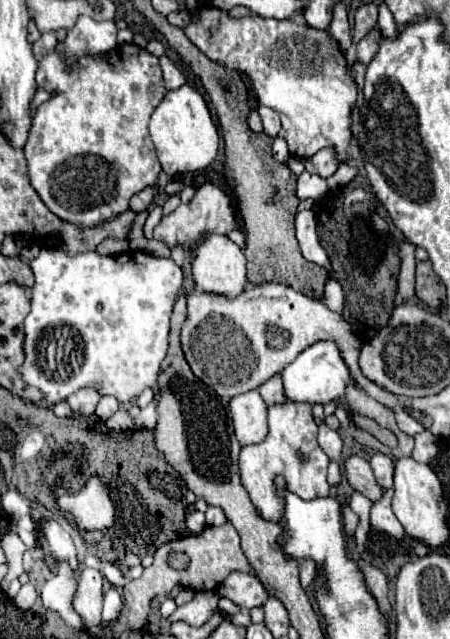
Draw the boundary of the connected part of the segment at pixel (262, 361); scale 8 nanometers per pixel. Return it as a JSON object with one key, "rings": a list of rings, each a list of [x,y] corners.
{"rings":[[[267,283],[247,285],[247,289],[233,301],[221,295],[193,291],[187,295],[187,309],[187,321],[181,329],[183,353],[193,373],[219,397],[235,397],[239,393],[257,389],[267,379],[281,373],[289,363],[293,363],[299,351],[311,347],[311,343],[329,339],[339,347],[341,357],[351,371],[353,383],[385,407],[393,409],[397,425],[407,435],[415,435],[425,429],[421,423],[409,417],[403,407],[399,407],[399,399],[395,395],[365,379],[357,367],[357,355],[363,347],[363,341],[355,335],[353,325],[347,323],[343,315],[331,311],[325,303],[311,299],[287,285]]]}

